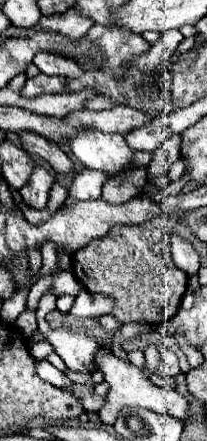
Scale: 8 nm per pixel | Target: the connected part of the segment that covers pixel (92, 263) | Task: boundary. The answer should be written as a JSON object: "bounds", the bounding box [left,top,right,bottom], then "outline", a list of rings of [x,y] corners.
{"bounds":[72,216,188,324],"outline":[[[158,216],[140,226],[118,224],[110,228],[106,236],[92,240],[72,254],[74,278],[88,292],[114,296],[116,308],[112,314],[124,324],[164,324],[178,312],[182,304],[188,288],[188,274],[182,272],[172,260],[166,224],[166,216]]]}

